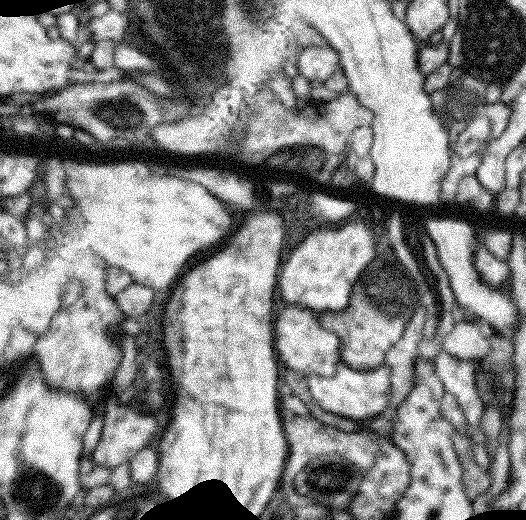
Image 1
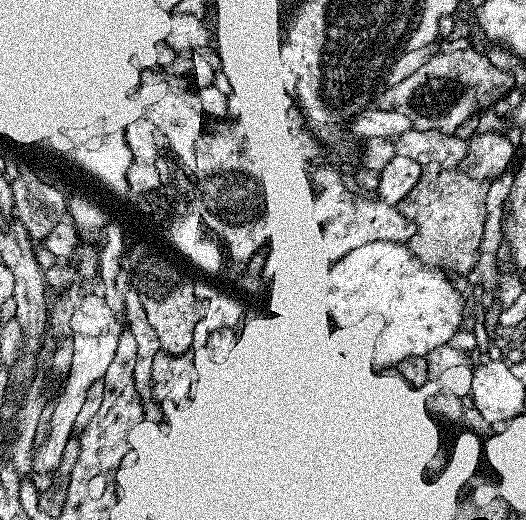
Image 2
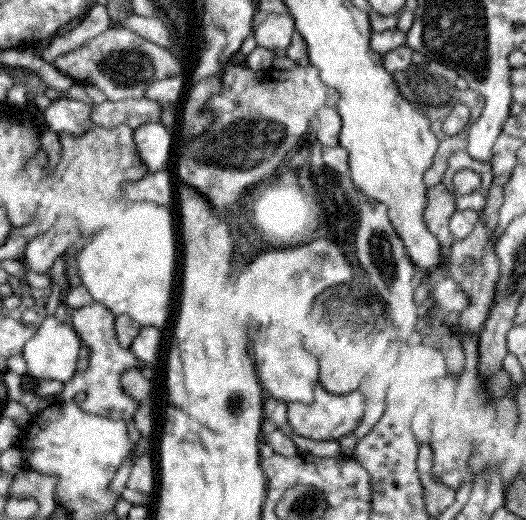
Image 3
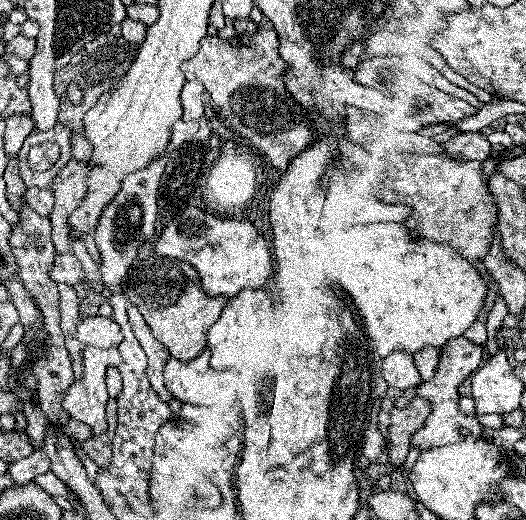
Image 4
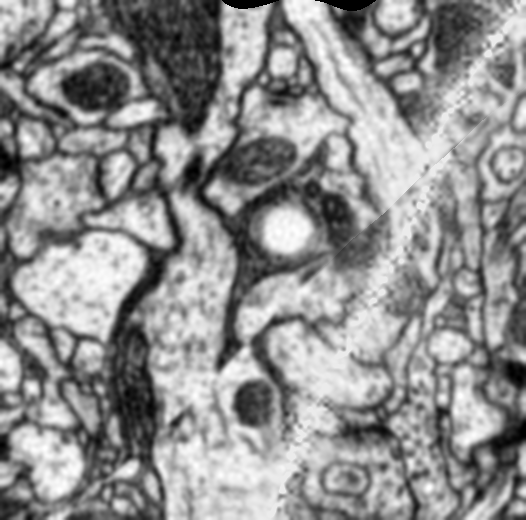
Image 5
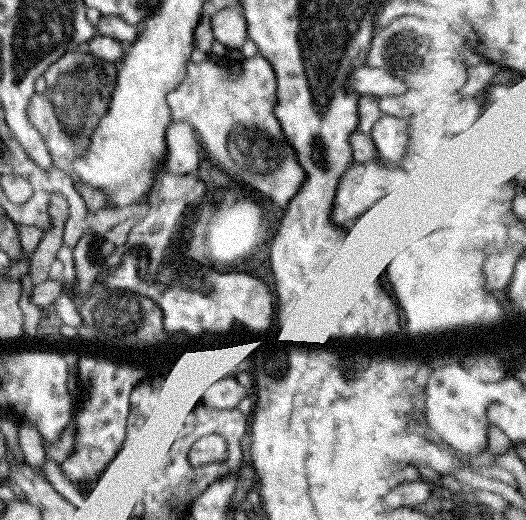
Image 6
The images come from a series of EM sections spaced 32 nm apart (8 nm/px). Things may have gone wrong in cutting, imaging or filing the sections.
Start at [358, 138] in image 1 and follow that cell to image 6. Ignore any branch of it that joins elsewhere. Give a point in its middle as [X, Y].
[182, 148]

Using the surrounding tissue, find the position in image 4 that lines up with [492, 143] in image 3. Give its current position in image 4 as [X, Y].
[31, 117]

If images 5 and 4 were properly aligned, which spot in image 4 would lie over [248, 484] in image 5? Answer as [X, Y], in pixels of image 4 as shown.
[262, 519]

